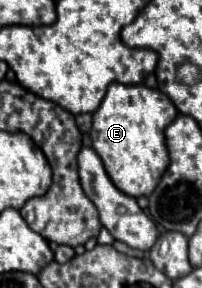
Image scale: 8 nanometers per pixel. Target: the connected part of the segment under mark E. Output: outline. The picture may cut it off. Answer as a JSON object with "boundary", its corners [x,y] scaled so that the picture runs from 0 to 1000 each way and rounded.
{"boundary":[[[708,292],[540,299],[500,368],[460,389],[450,493],[470,528],[510,556],[550,632],[609,674],[688,688],[738,681],[767,660],[837,569],[807,451],[866,403],[876,375],[777,306],[728,306]]]}

